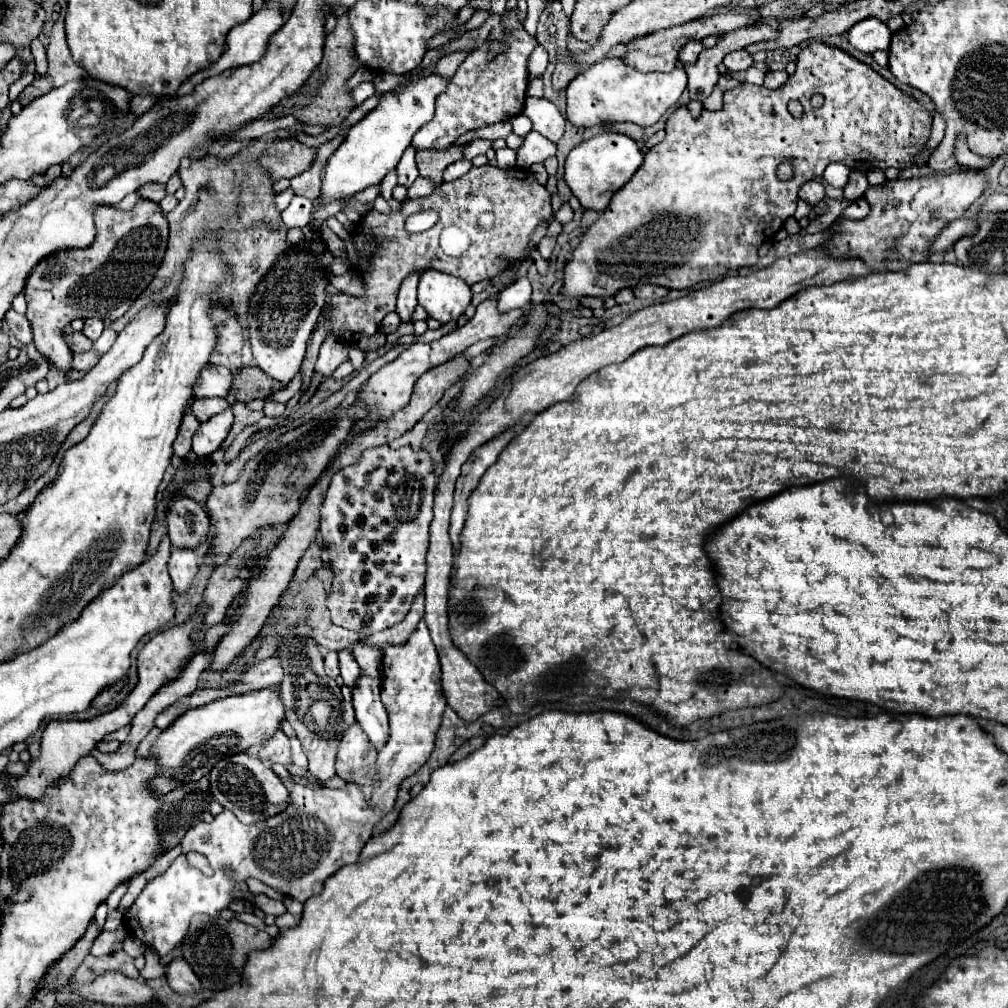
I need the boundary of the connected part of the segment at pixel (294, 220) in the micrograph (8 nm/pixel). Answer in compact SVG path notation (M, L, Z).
M293 196L291 204L281 212L281 218L287 228L295 228L295 226L303 228L311 220L311 210L313 210L313 202L309 198Z

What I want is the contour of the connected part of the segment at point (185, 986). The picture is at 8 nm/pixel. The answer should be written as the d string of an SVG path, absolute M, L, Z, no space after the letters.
M175 958L173 962L167 964L167 974L165 976L167 976L169 986L179 994L197 994L197 992L201 992L199 978L191 970L191 966L181 958Z

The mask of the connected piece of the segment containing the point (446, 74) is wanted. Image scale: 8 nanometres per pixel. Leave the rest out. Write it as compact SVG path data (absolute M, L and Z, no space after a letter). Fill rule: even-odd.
M453 52L453 54L449 54L449 56L443 56L443 58L435 64L433 74L449 80L449 78L453 78L455 70L459 68L459 64L461 64L465 58L467 58L467 52Z

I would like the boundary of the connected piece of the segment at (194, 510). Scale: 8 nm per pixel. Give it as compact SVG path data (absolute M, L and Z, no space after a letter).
M177 498L167 504L169 538L175 548L197 550L205 544L209 534L209 516L203 506L191 498Z

